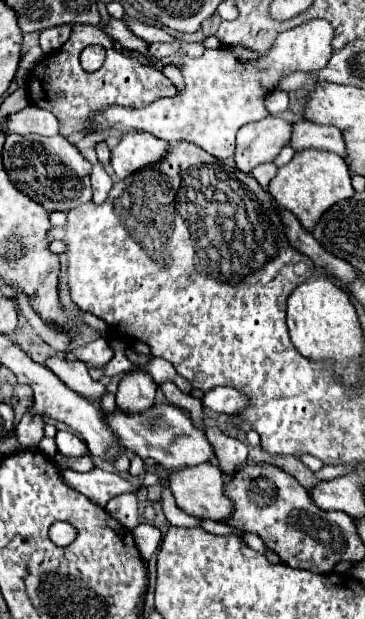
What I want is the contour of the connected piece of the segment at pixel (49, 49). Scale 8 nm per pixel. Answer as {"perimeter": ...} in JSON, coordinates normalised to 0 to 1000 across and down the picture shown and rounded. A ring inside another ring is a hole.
{"perimeter":[[[162,40],[162,44],[140,44],[112,50],[112,79],[123,89],[156,82],[173,76],[173,69],[189,63],[195,57],[195,40]]]}

